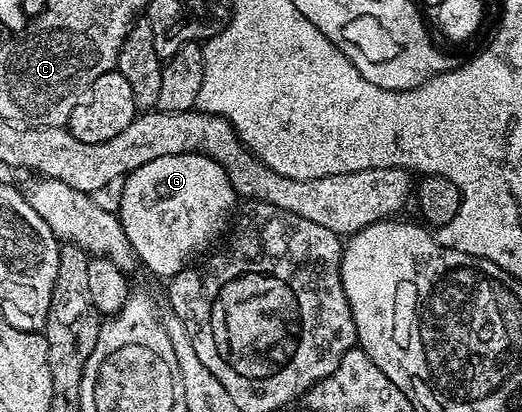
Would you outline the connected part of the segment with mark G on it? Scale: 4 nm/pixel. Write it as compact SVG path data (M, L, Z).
M200 152L172 154L144 162L144 166L127 174L121 184L122 193L118 196L116 211L119 222L124 226L124 234L128 234L128 242L141 267L163 278L175 276L191 263L190 255L193 252L208 247L210 240L217 238L218 231L225 226L236 201L236 193L228 174L213 158Z

